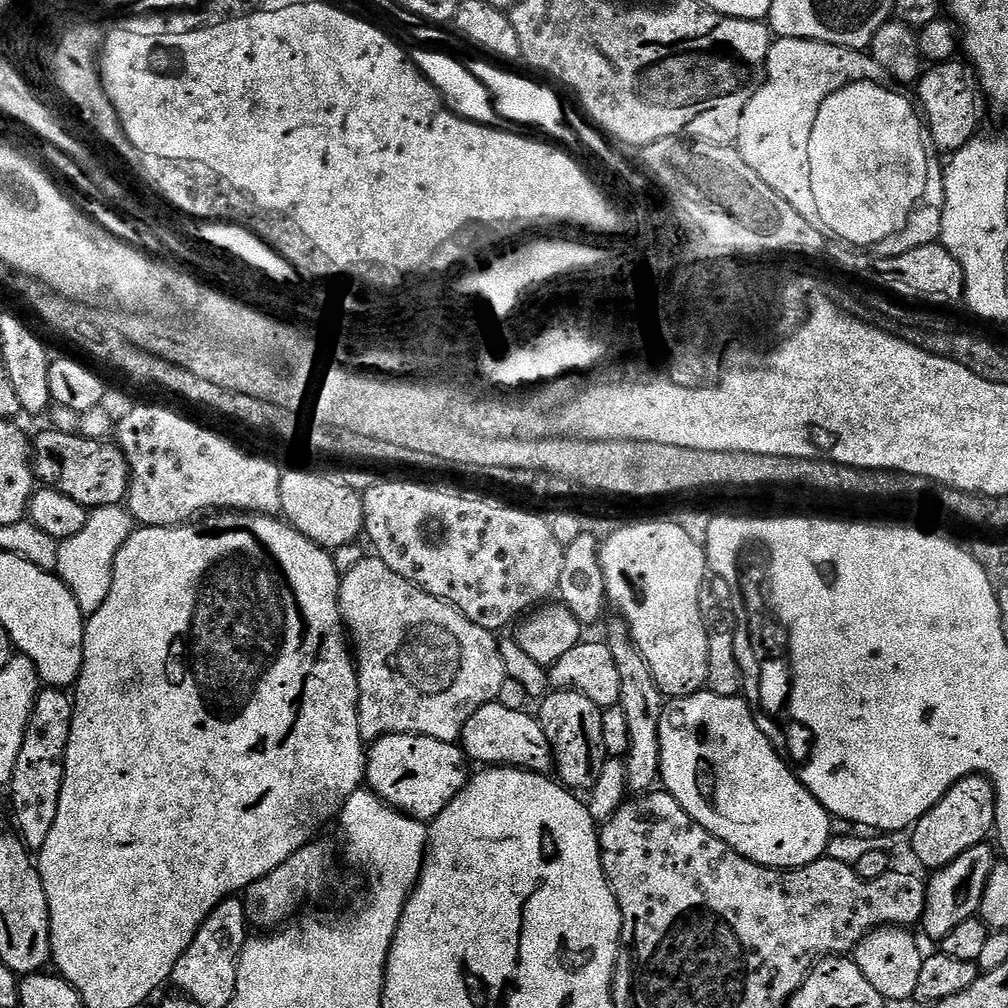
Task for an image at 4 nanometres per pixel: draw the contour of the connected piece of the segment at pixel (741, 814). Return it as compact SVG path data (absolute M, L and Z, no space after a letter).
M707 690L696 692L693 696L669 699L664 705L664 713L660 723L660 780L663 787L682 806L682 810L686 810L686 814L690 814L690 818L694 818L694 822L698 822L698 826L710 830L710 834L714 834L714 838L726 842L726 846L730 846L747 860L752 860L754 863L767 868L785 870L801 868L810 862L821 859L827 853L828 841L833 837L830 830L832 816L805 790L799 775L793 769L792 772L788 769L787 762L780 757L781 749L772 744L770 738L766 738L766 734L762 734L760 720L752 713L752 710L754 710L753 705L743 695L723 696Z

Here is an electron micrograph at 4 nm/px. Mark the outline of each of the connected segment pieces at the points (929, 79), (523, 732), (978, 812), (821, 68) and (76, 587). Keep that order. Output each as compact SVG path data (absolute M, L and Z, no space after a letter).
M953 58L932 64L920 77L914 91L920 95L918 104L930 133L931 143L936 143L945 154L957 152L981 131L980 119L984 116L984 104L986 105L984 88L980 85L976 69L963 59Z
M499 702L482 706L482 710L474 713L470 722L466 722L458 743L469 761L476 763L477 760L480 766L521 768L541 774L551 773L554 768L552 747L539 719L533 713L531 716L528 710L502 706Z
M979 774L962 778L911 829L912 852L927 870L945 868L958 854L985 843L996 826L996 795L987 776Z
M776 38L773 39L770 46L770 54L768 55L768 75L764 81L764 85L758 90L758 94L754 94L754 98L750 98L750 106L746 106L746 110L742 114L742 126L738 126L738 138L734 141L735 147L739 149L742 158L745 159L746 165L756 170L762 179L767 182L770 187L778 192L782 198L786 198L790 202L790 206L794 206L794 210L798 210L798 214L802 214L802 218L806 218L806 222L810 222L810 226L823 229L824 224L822 217L818 214L817 203L814 202L813 187L810 178L810 157L809 147L816 143L813 137L813 129L817 118L820 116L819 110L827 100L832 100L848 86L852 86L860 81L880 82L885 79L882 66L878 66L878 62L872 59L871 55L865 54L860 50L851 48L839 48L833 44L819 44L817 40L795 40L794 38Z
M111 504L105 508L93 508L88 512L88 520L70 538L59 541L58 560L55 573L62 583L74 594L74 602L78 602L85 614L91 614L106 602L112 585L114 562L118 558L118 550L132 537L134 521L127 507Z

